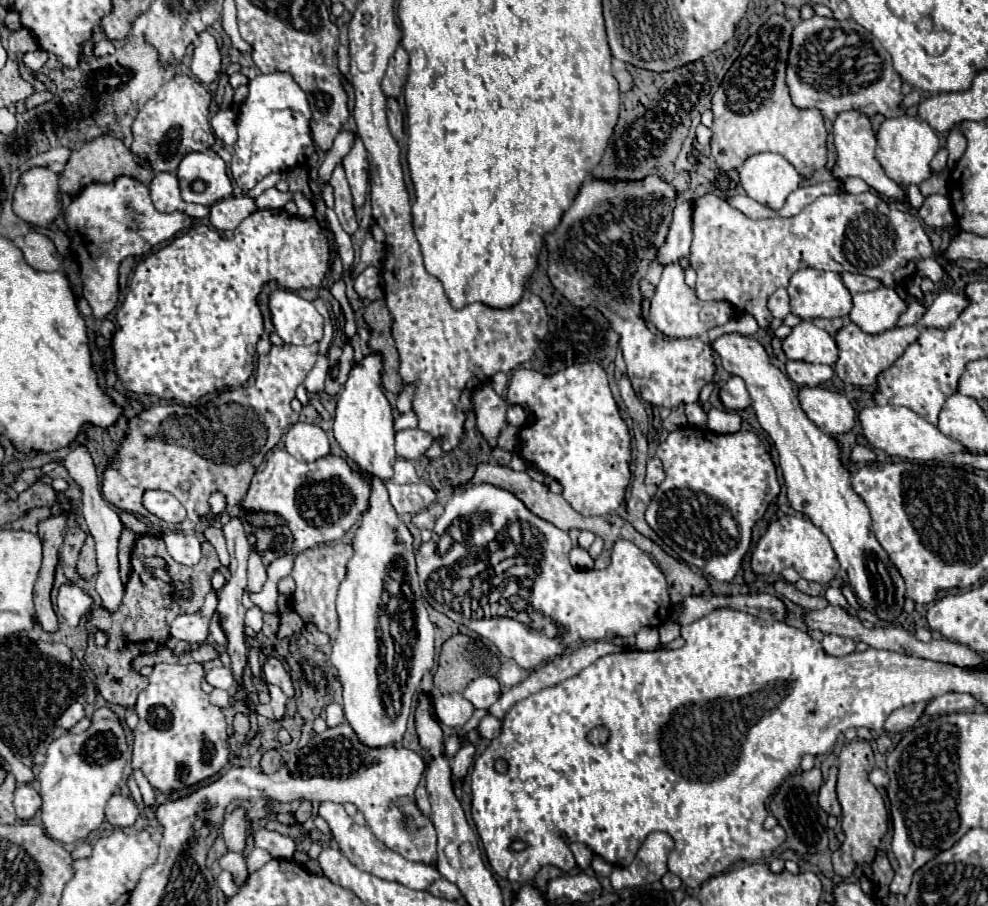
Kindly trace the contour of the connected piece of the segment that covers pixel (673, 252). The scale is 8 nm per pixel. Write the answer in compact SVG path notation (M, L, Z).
M684 199L674 209L674 221L670 225L670 233L666 237L666 245L660 249L658 261L662 265L676 263L690 253L692 243L692 201Z

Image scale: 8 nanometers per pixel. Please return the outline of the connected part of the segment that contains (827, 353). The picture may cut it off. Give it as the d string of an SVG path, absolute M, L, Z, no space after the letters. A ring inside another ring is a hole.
M800 321L792 327L792 333L782 341L782 349L788 359L806 363L834 365L838 359L838 347L832 335L816 327L812 321Z

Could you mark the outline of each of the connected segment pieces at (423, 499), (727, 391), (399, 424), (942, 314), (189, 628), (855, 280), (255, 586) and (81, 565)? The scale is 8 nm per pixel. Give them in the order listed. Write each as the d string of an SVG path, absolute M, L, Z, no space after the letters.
M384 481L390 503L396 509L396 513L402 515L414 515L420 509L430 507L436 501L436 491L426 483L412 483L412 485L398 485L392 481Z
M730 377L724 387L718 393L722 405L726 411L744 411L752 405L752 399L748 395L748 389L740 377Z
M408 411L408 413L400 415L400 417L396 417L396 421L394 421L396 431L398 429L414 429L416 425L418 425L418 417L416 417L414 411Z
M950 291L940 293L934 303L928 307L928 311L920 317L920 327L934 327L934 329L948 329L952 321L960 315L960 311L968 305L968 299L964 295L956 295Z
M213 588L205 597L200 613L194 615L178 615L170 625L170 635L174 639L182 639L188 643L204 643L210 631L210 617L218 603L218 591Z
M842 273L842 281L852 295L860 293L860 291L872 291L872 289L882 287L880 281L876 281L872 277L864 277L864 275L854 275L854 273Z
M248 533L248 543L250 543L250 559L248 559L248 591L260 591L262 585L266 583L266 567L256 551L256 537L254 533Z
M88 535L82 551L80 551L80 561L78 561L78 573L82 579L90 579L94 573L98 573L96 565L96 545L92 541L92 535Z

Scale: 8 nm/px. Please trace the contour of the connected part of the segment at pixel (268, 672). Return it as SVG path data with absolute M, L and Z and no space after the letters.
M266 657L264 665L262 665L262 673L264 673L264 679L266 679L268 683L278 685L288 697L294 697L294 687L292 687L290 675L286 673L284 665L280 663L280 659L276 659L276 657Z

